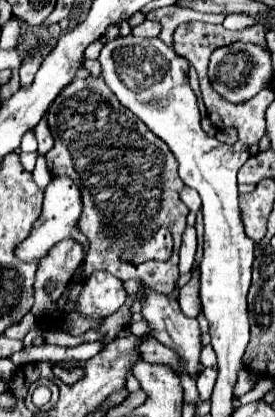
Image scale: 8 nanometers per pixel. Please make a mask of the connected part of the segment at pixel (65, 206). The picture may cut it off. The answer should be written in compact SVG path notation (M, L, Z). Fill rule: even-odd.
M52 177L50 185L44 189L44 209L42 215L38 217L38 221L34 223L34 229L30 233L30 237L26 241L22 241L16 249L18 259L22 261L40 261L52 247L54 243L62 241L62 239L77 239L84 247L83 262L87 257L89 243L87 237L76 227L76 221L82 213L82 195L76 187L76 183L68 177Z

